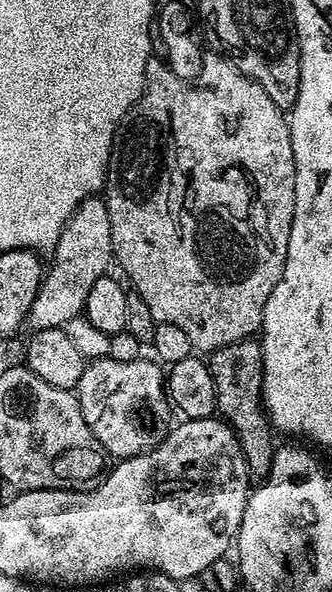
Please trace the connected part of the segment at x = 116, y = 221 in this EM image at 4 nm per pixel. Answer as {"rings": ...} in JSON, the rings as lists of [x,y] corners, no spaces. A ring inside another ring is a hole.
{"rings":[[[153,58],[146,62],[144,93],[136,99],[136,104],[120,121],[115,136],[112,137],[112,153],[108,159],[107,187],[102,199],[108,207],[110,234],[112,235],[112,255],[115,263],[120,263],[124,271],[123,279],[130,288],[142,296],[146,310],[156,319],[157,324],[173,324],[190,338],[193,349],[200,354],[211,354],[219,348],[255,337],[264,321],[264,307],[278,280],[282,278],[286,266],[287,243],[290,242],[290,226],[294,222],[294,146],[290,142],[288,116],[270,99],[270,94],[258,86],[246,74],[236,69],[231,59],[207,61],[202,78],[182,80],[174,74],[163,59]]]}

